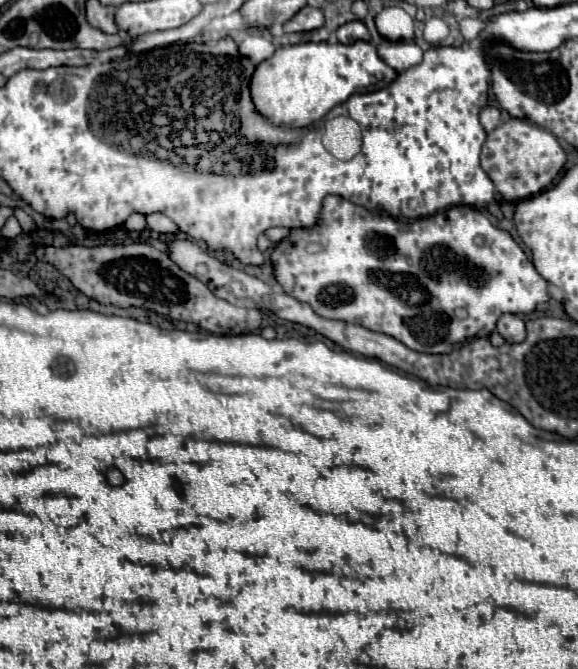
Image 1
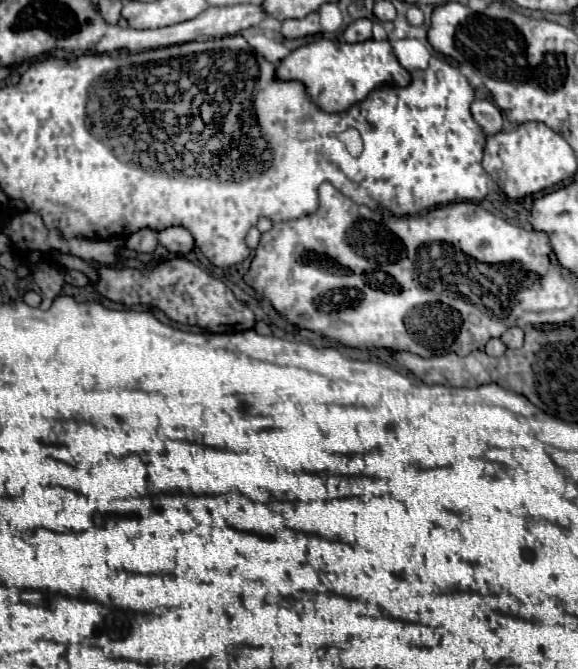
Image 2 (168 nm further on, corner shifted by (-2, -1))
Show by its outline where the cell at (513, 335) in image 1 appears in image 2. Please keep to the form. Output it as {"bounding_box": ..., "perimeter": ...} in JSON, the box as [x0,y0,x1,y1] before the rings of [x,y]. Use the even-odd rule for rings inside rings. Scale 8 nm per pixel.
{"bounding_box":[501,327,523,349],"perimeter":[[[511,327],[501,335],[501,341],[509,347],[509,349],[521,349],[523,345],[523,329],[521,327]]]}

